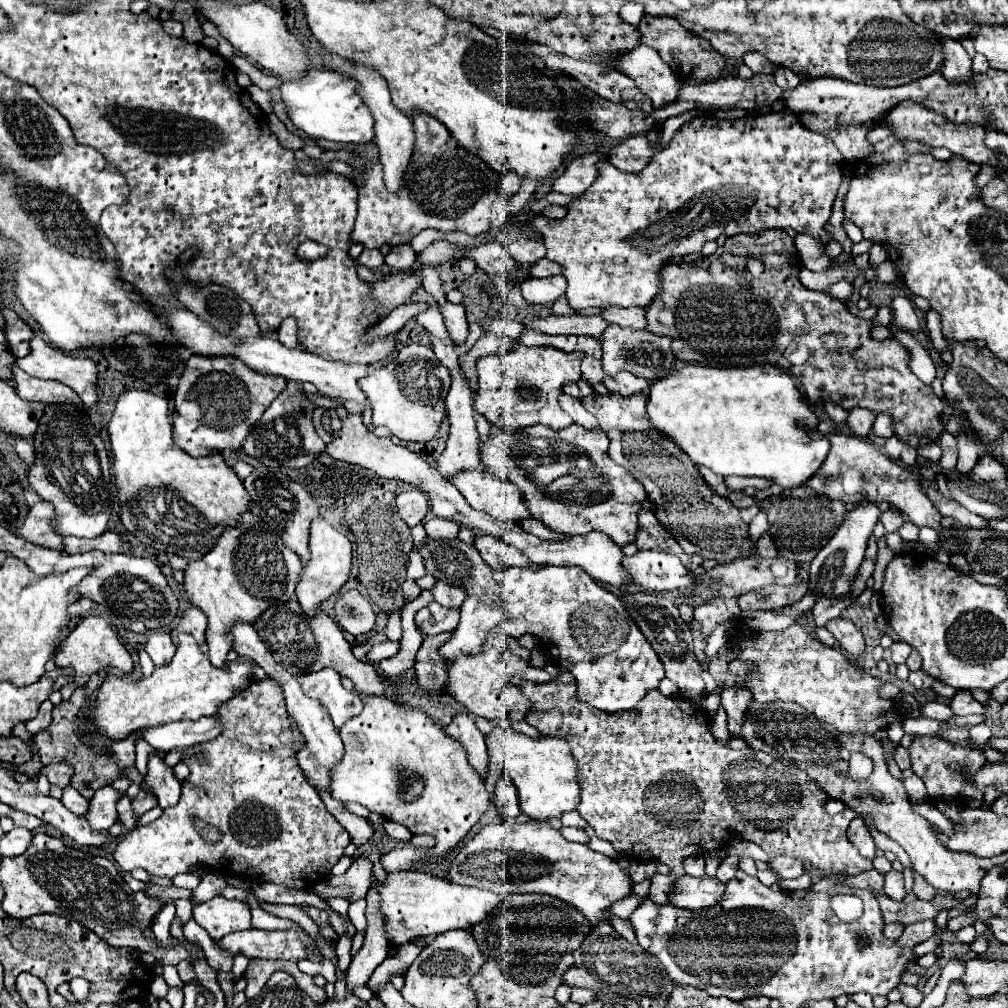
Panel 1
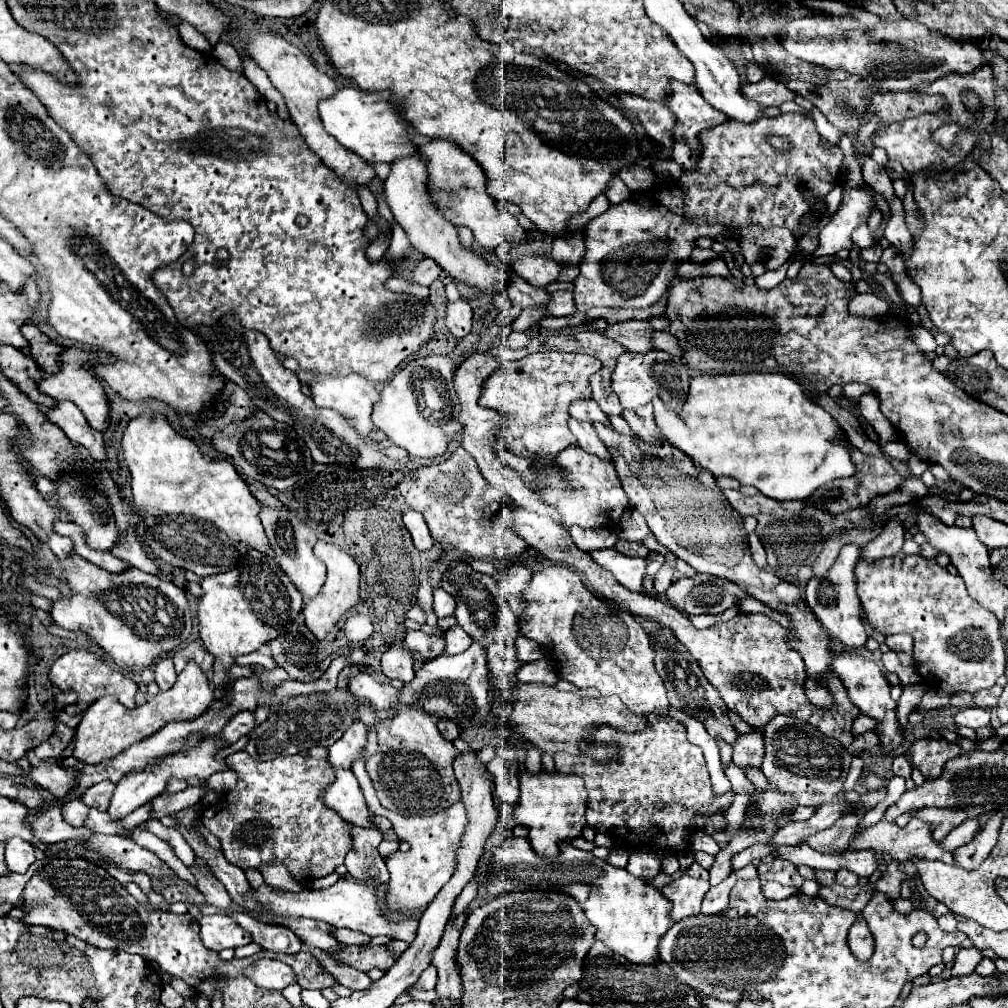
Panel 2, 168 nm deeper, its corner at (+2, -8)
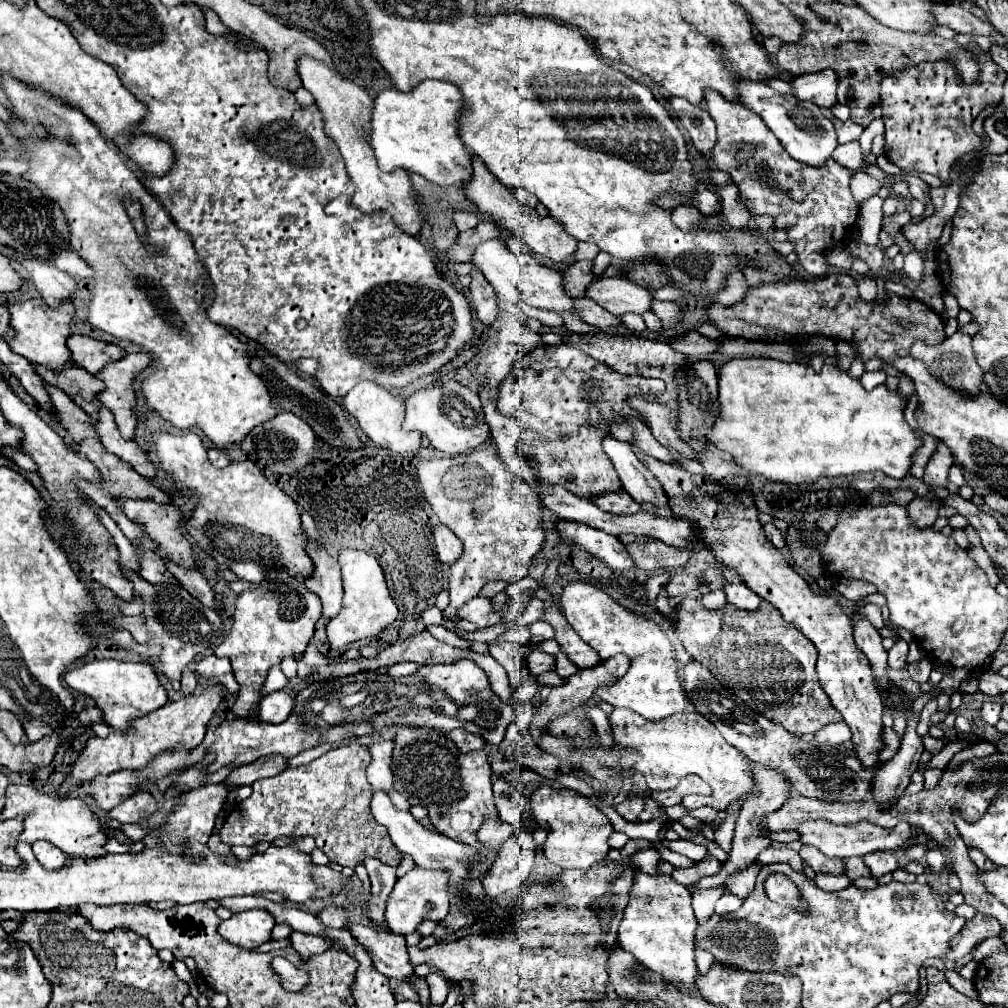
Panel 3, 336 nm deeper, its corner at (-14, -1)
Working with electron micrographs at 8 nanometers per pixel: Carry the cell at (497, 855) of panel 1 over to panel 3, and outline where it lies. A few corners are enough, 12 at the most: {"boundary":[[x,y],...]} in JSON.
{"boundary":[[636,870],[618,940],[694,992],[692,894]]}

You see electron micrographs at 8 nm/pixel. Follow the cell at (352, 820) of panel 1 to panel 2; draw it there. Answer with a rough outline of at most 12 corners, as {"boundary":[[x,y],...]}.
{"boundary":[[352,825],[348,873],[364,883],[388,883],[376,847],[382,833]]}

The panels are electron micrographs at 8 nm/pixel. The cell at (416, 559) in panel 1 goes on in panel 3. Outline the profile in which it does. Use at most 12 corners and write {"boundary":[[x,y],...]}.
{"boundary":[[430,608],[422,613],[426,628],[442,624],[442,612]]}

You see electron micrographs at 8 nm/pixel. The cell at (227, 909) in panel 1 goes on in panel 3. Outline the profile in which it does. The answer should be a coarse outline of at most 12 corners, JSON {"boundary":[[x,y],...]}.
{"boundary":[[252,908],[222,920],[218,932],[250,950],[272,940],[276,920]]}

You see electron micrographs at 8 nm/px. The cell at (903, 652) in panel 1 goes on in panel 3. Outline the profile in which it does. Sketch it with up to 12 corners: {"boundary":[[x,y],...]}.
{"boundary":[[902,638],[888,650],[888,664],[902,668],[908,644]]}

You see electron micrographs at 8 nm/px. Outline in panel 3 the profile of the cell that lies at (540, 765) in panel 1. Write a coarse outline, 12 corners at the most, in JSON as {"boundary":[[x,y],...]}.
{"boundary":[[582,794],[530,796],[554,866],[588,870],[608,854],[610,818]]}

